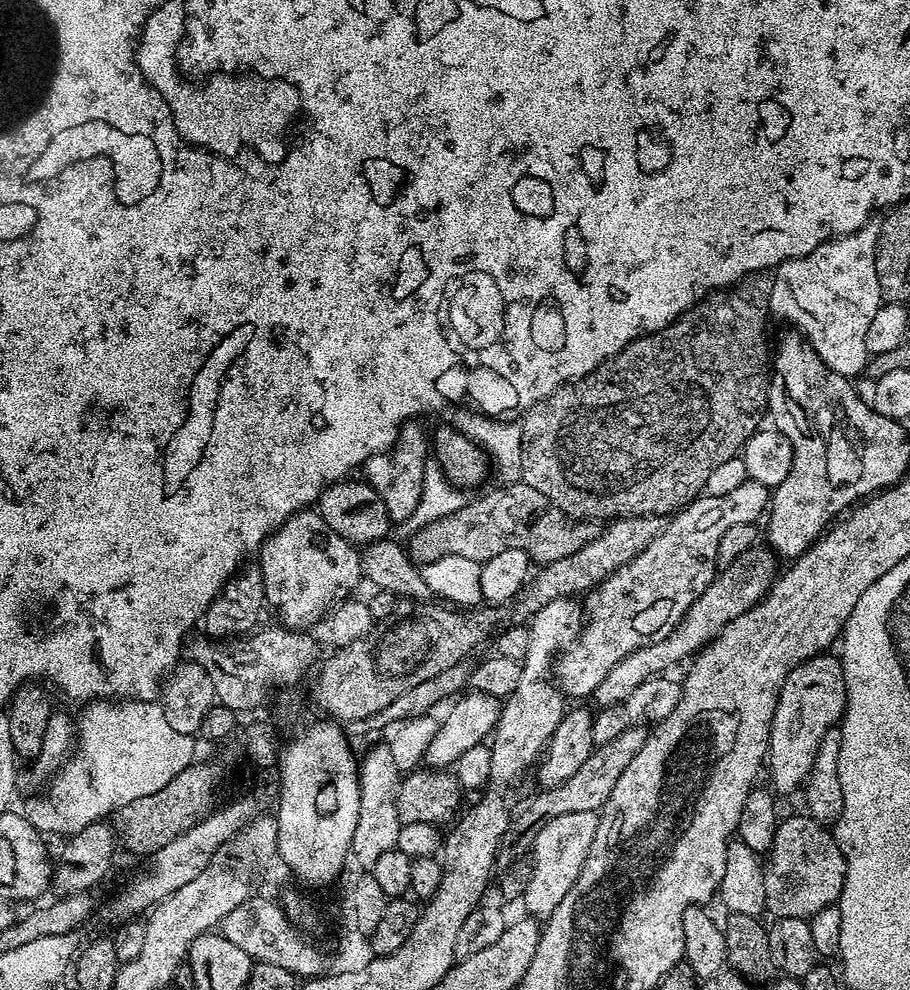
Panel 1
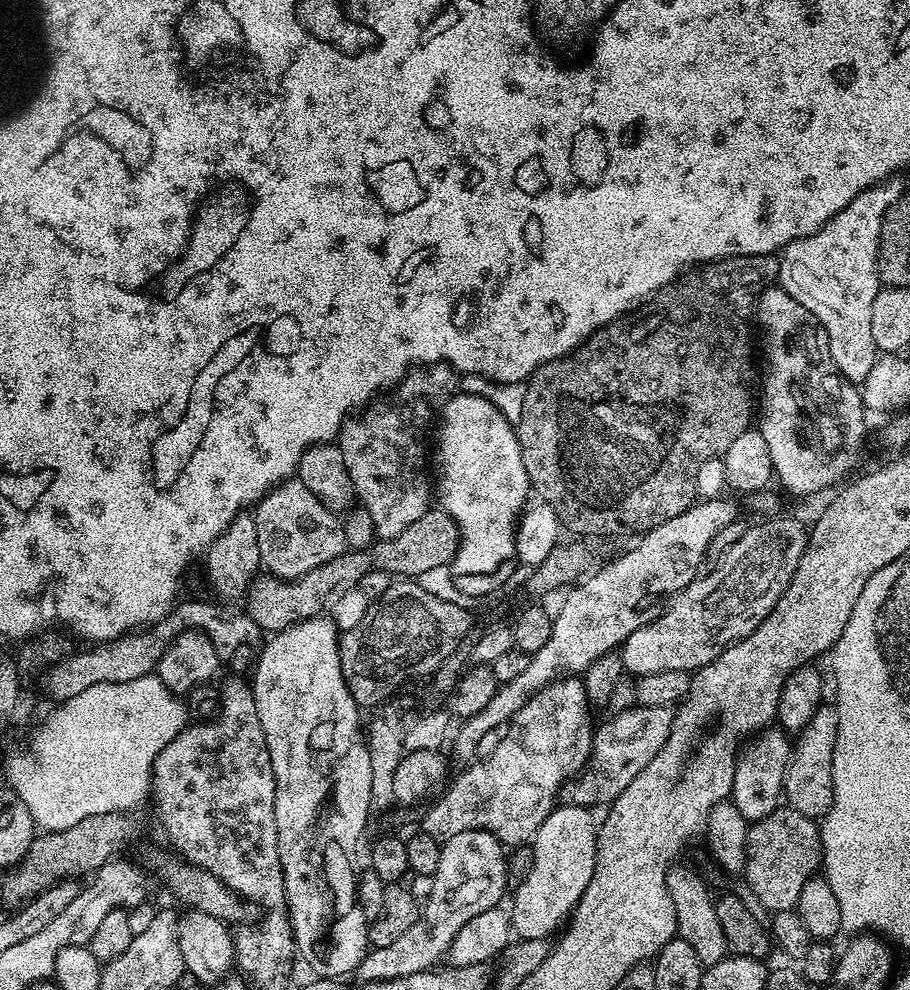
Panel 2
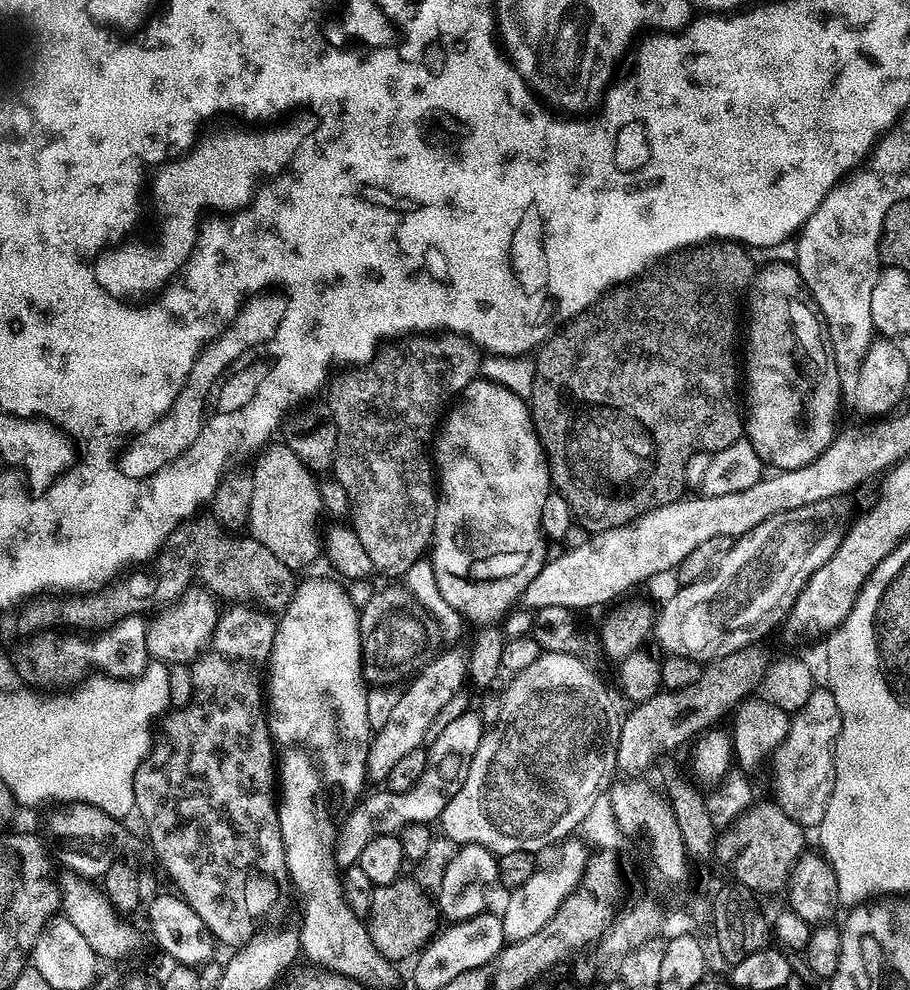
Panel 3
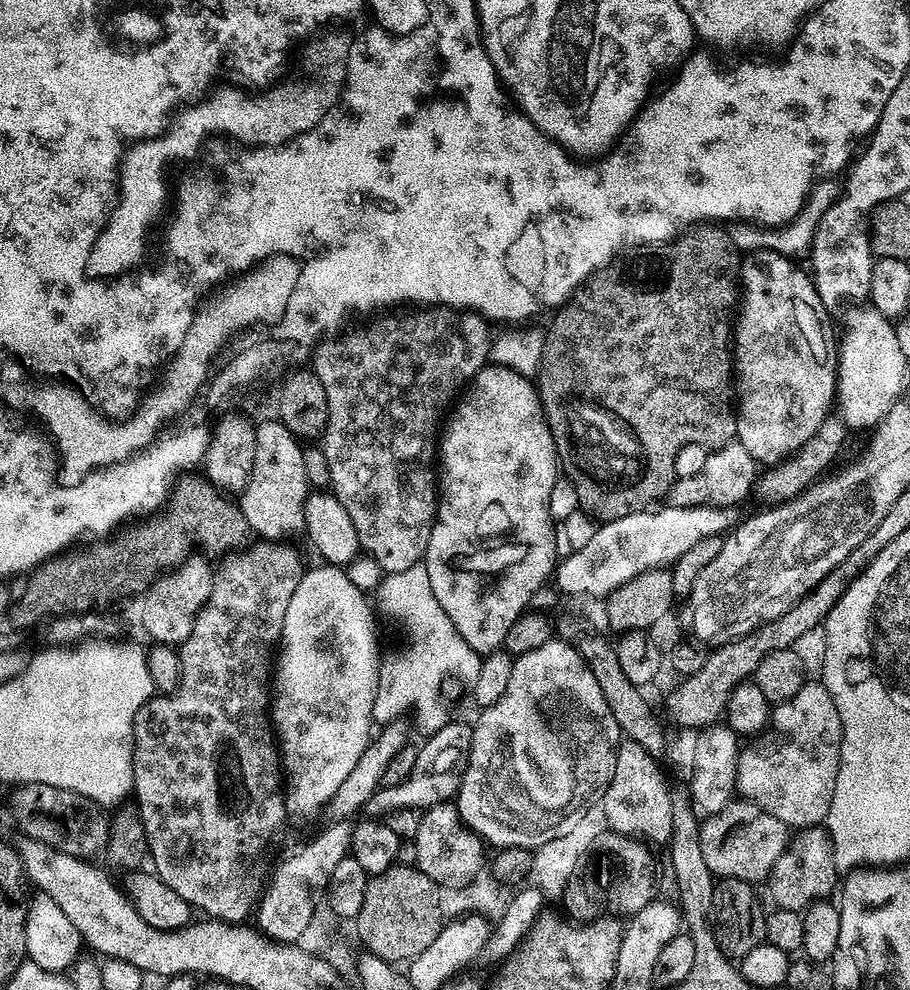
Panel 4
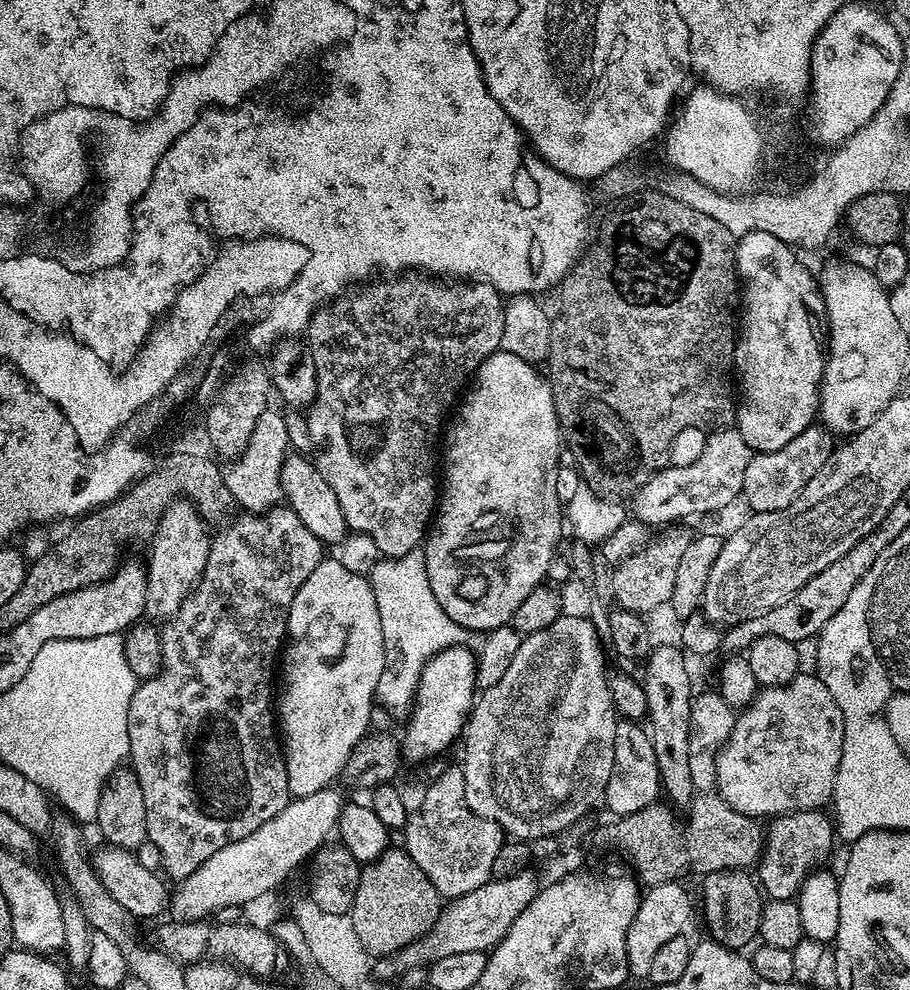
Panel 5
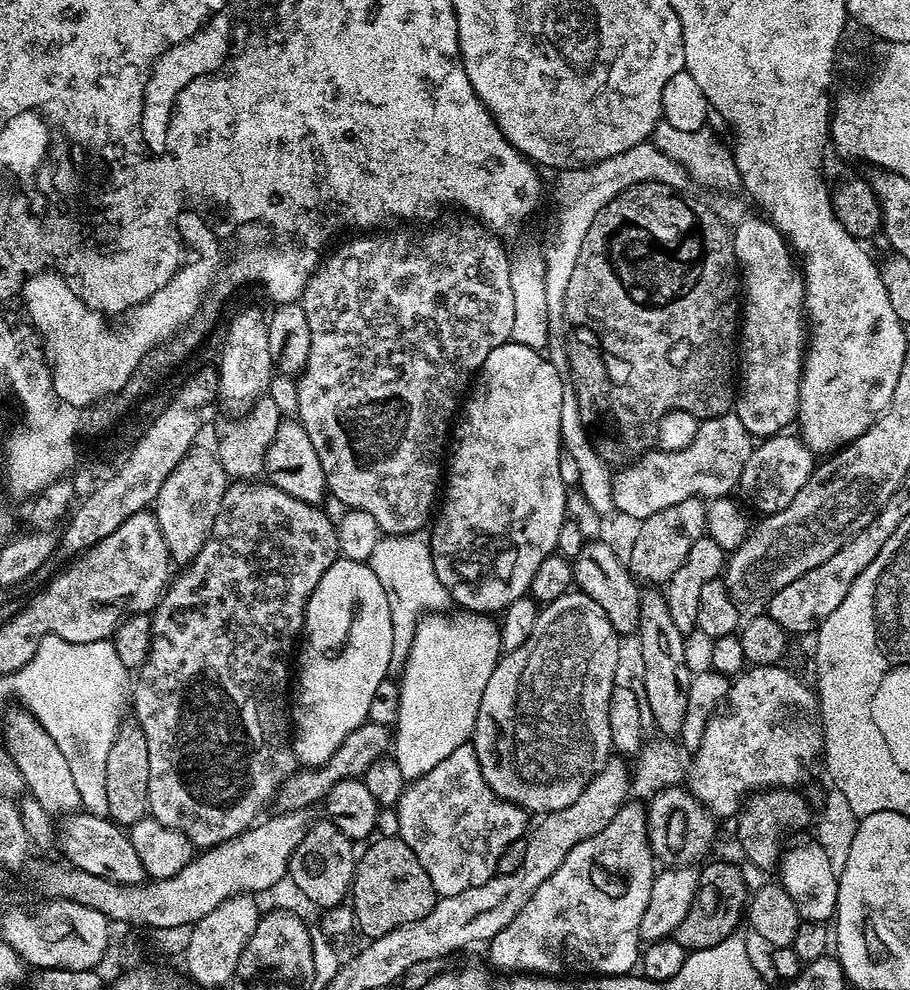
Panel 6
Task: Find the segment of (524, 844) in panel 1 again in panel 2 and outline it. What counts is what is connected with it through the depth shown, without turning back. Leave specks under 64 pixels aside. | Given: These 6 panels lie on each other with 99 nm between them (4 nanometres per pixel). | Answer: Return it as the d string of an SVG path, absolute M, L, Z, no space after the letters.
M637 706L615 713L609 724L595 729L592 752L584 771L561 788L559 799L565 805L576 804L589 810L595 809L595 804L611 804L642 770L646 770L646 766L650 766L654 754L666 746L673 715L673 709L666 706Z

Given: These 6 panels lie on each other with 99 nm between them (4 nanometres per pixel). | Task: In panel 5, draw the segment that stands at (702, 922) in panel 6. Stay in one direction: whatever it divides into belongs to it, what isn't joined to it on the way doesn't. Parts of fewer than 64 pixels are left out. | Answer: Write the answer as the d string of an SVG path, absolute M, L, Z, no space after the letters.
M727 868L721 872L710 872L704 880L704 920L708 923L707 935L724 948L744 950L753 939L757 939L760 919L765 901L762 889L755 879L742 868Z

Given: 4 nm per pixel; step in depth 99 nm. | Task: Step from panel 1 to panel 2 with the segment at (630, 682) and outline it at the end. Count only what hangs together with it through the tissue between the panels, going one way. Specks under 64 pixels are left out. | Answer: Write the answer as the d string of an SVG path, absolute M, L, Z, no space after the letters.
M784 516L781 520L776 518L764 518L761 524L753 523L726 550L724 557L715 561L713 570L709 576L697 575L695 580L690 582L680 592L677 592L666 607L661 611L655 620L651 620L646 626L634 630L630 638L626 638L619 649L621 662L624 663L625 673L639 678L646 674L662 674L662 670L682 670L683 672L695 673L697 668L706 666L722 654L724 648L729 648L734 642L749 636L761 622L774 610L778 598L790 586L794 578L794 570L798 570L798 562L802 562L802 554L808 545L809 529L804 528L800 520L791 520Z

